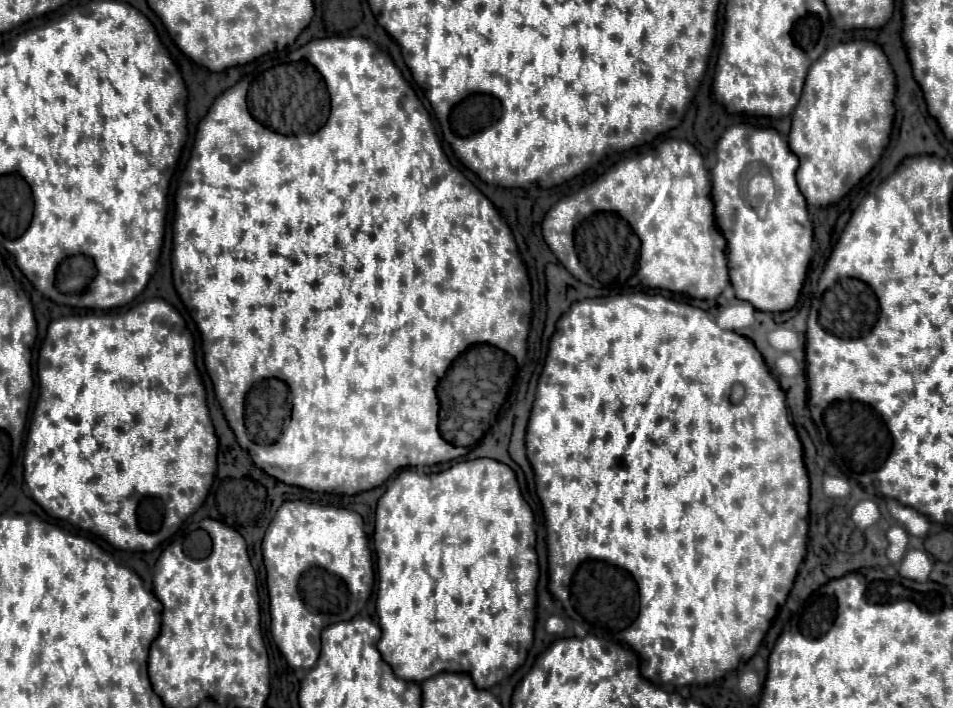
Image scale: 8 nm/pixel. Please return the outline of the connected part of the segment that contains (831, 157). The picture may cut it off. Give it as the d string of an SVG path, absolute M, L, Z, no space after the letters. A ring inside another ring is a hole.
M870 41L840 43L812 63L788 135L788 147L800 161L798 189L808 207L838 203L876 165L892 131L894 89L886 55Z

